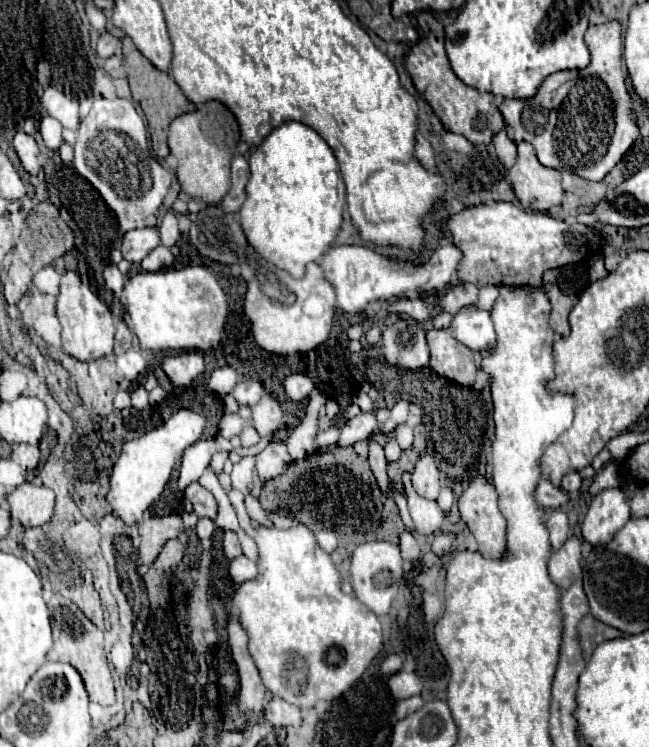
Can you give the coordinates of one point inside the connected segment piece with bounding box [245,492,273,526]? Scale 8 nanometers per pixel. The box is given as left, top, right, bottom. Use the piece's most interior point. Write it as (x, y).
(257, 513)

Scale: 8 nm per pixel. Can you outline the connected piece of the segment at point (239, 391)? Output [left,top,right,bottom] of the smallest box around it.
[231,378,263,406]

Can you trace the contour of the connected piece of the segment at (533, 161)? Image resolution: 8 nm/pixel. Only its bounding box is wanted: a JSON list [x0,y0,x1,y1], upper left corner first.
[509,142,563,212]

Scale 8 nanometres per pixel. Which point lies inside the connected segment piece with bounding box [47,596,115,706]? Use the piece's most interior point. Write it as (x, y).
(78, 641)

